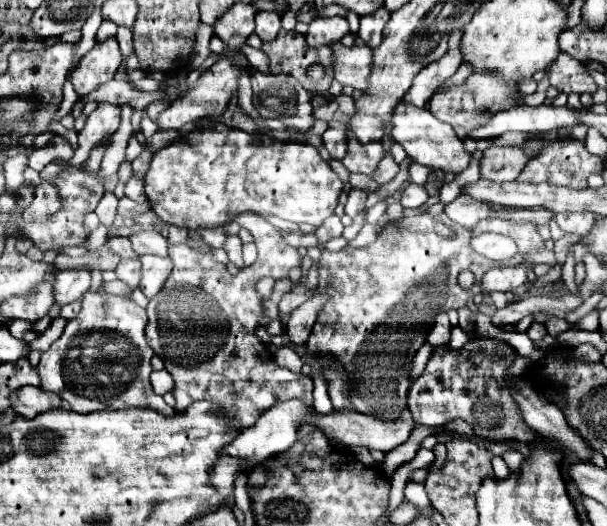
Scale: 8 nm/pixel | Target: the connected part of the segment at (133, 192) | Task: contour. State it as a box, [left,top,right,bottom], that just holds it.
[124,181,147,203]

